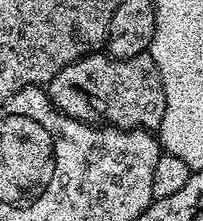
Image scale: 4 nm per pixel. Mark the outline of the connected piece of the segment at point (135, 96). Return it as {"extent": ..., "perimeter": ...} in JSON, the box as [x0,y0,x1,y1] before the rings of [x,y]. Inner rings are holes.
{"extent":[45,52,165,132],"perimeter":[[[103,52],[87,54],[81,60],[61,68],[61,72],[57,72],[57,76],[53,76],[53,80],[46,83],[45,89],[51,97],[51,102],[60,112],[79,122],[117,126],[121,130],[155,132],[165,116],[165,88],[161,72],[151,59],[150,53],[138,54],[132,58],[113,58]]]}

